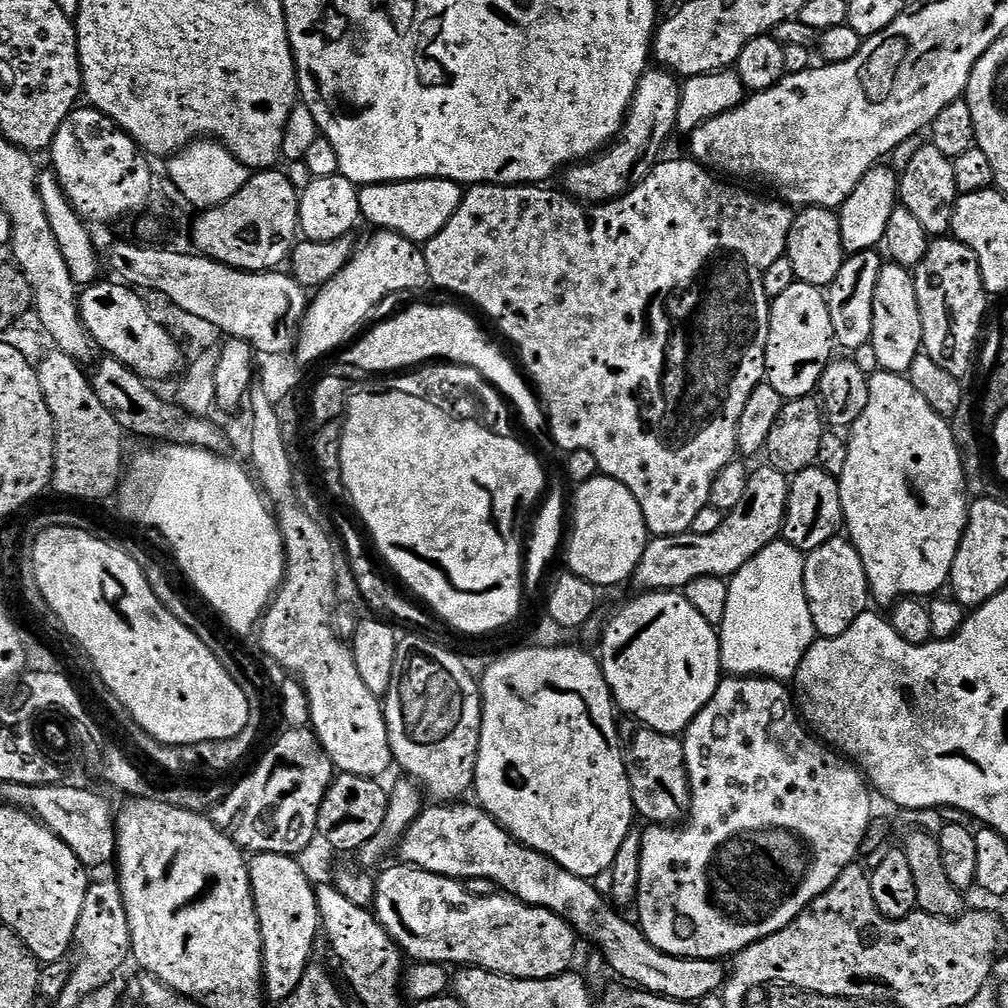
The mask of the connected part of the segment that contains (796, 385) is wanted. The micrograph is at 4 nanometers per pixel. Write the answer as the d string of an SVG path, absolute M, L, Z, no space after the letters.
M792 282L777 300L775 297L771 301L770 311L772 317L764 363L766 383L774 386L774 390L778 390L785 401L811 397L817 391L823 372L834 356L828 297L814 286Z

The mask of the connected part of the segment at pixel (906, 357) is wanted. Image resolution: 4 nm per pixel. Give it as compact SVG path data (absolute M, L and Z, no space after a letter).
M891 262L885 263L878 274L872 311L872 339L870 343L878 354L878 362L885 372L911 373L916 355L921 355L922 314L918 310L916 282L909 269Z

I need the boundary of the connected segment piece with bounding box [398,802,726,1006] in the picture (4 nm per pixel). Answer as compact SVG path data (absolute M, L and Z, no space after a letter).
M448 802L443 806L425 807L417 820L404 831L398 845L399 859L403 863L411 864L413 868L421 868L427 872L433 872L439 876L450 876L461 882L470 878L482 878L489 880L501 893L515 896L516 899L526 902L530 906L549 908L551 912L557 912L563 920L571 924L574 931L581 937L589 936L600 947L604 960L621 976L629 985L645 992L653 992L655 996L665 996L671 1000L680 1000L684 1005L699 1002L707 996L715 996L724 987L726 979L725 965L718 960L703 960L702 958L682 958L671 956L662 950L658 950L644 936L639 923L623 920L621 913L599 892L593 881L584 880L567 872L565 868L559 868L548 856L535 852L521 844L519 840L503 828L489 812L468 802Z

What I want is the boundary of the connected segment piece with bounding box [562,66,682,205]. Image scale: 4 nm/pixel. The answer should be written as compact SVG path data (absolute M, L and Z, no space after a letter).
M649 67L634 90L634 98L628 103L628 117L624 119L620 135L595 159L571 165L563 173L563 191L581 202L594 205L619 200L642 183L661 159L660 151L671 138L672 131L677 131L681 91L681 81L667 68Z

